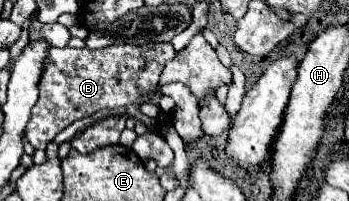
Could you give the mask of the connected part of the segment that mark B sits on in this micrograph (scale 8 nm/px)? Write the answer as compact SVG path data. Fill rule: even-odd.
M171 43L149 45L111 45L103 49L57 49L49 47L39 81L39 99L33 107L25 137L35 149L45 149L67 125L89 117L101 109L117 109L137 103L159 85L159 77L169 59L175 57Z

